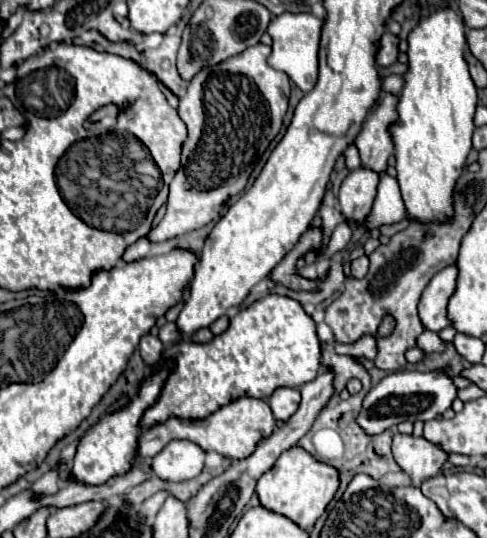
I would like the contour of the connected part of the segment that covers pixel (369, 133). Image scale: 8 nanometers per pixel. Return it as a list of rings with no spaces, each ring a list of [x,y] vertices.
[[[384,94],[382,104],[378,106],[378,110],[368,114],[362,124],[362,130],[356,136],[362,166],[376,174],[386,172],[386,160],[394,152],[392,138],[388,138],[388,122],[396,122],[396,96],[392,94]]]

